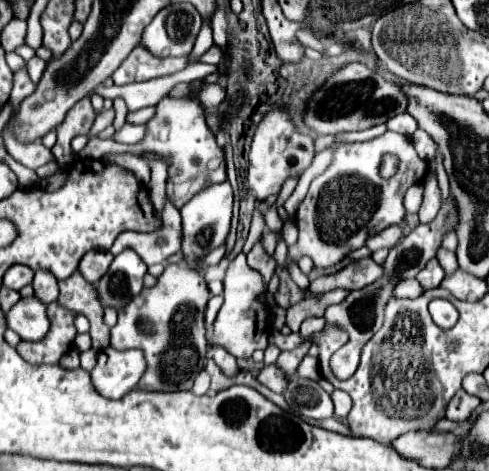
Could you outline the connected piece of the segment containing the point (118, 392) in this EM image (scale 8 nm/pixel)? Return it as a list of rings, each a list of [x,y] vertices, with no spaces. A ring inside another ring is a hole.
[[[106,347],[106,351],[98,353],[98,363],[90,371],[90,377],[94,389],[102,397],[120,399],[136,387],[144,369],[146,361],[140,349],[116,351]]]

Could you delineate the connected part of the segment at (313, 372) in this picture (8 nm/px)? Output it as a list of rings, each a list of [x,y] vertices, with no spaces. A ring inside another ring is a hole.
[[[304,357],[300,367],[298,367],[298,377],[308,377],[312,381],[320,379],[320,369],[318,369],[318,359],[316,357]]]

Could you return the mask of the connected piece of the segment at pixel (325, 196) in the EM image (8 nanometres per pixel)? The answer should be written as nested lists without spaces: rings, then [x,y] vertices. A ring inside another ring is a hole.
[[[386,131],[372,141],[340,145],[328,169],[310,183],[308,195],[296,211],[294,223],[298,227],[298,241],[288,247],[286,263],[298,263],[300,257],[310,257],[314,267],[320,269],[340,263],[370,237],[404,219],[402,197],[410,185],[424,179],[426,171],[428,163],[416,155],[410,139],[400,133]],[[384,155],[396,155],[400,163],[392,179],[380,177],[380,159]]]

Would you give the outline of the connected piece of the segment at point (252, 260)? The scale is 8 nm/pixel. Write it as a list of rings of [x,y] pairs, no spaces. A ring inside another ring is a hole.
[[[256,243],[256,245],[252,247],[252,251],[246,255],[246,259],[248,259],[248,265],[262,275],[264,285],[268,285],[270,279],[272,279],[272,275],[274,275],[274,269],[276,269],[274,257],[268,257],[268,255],[264,253],[264,249],[260,247],[260,243]]]

